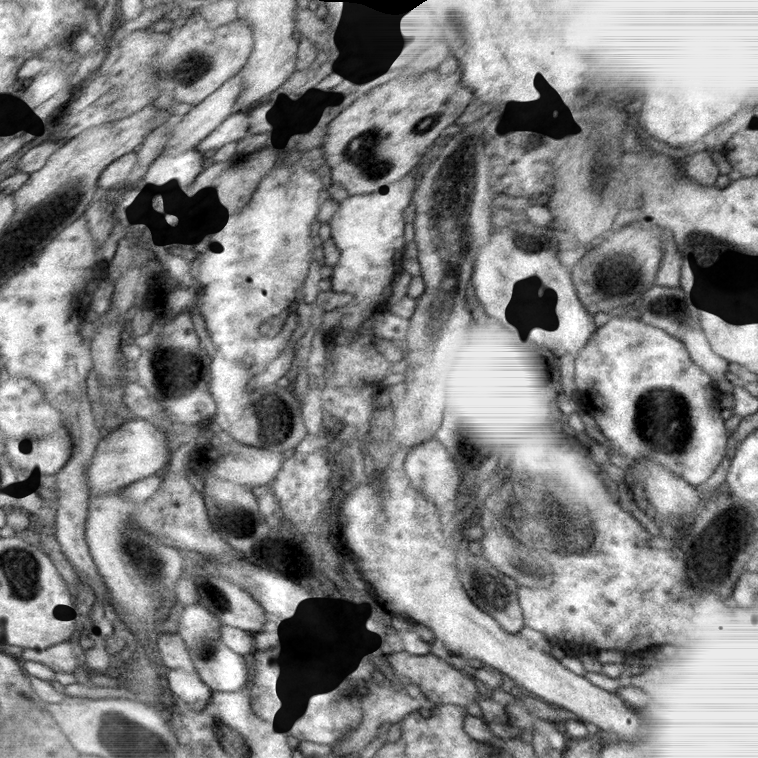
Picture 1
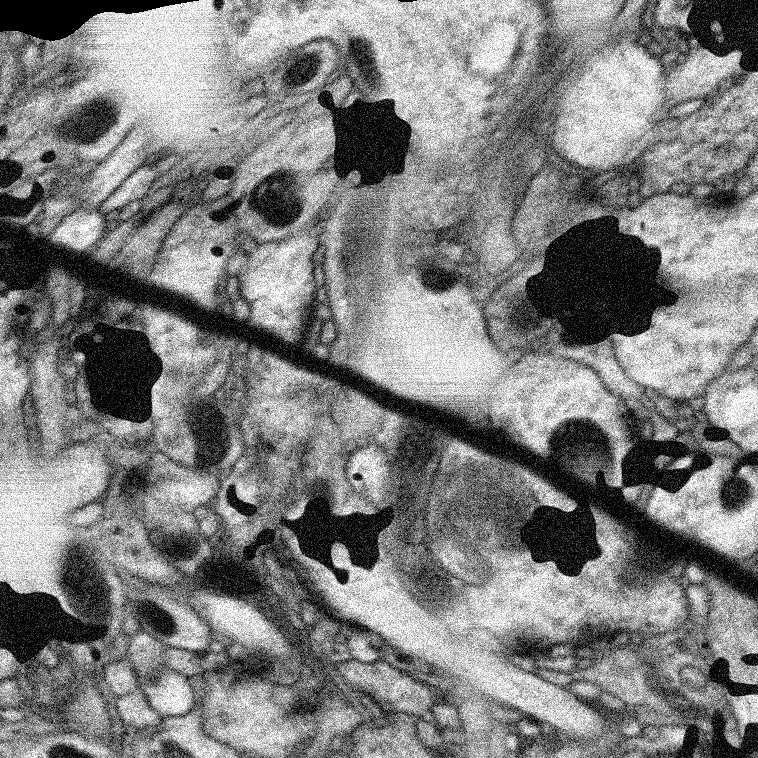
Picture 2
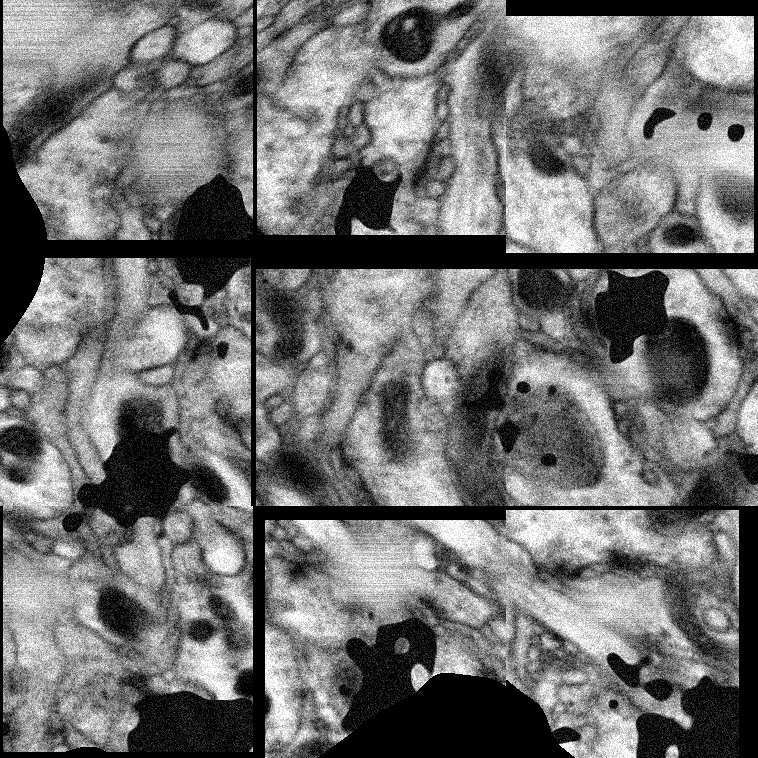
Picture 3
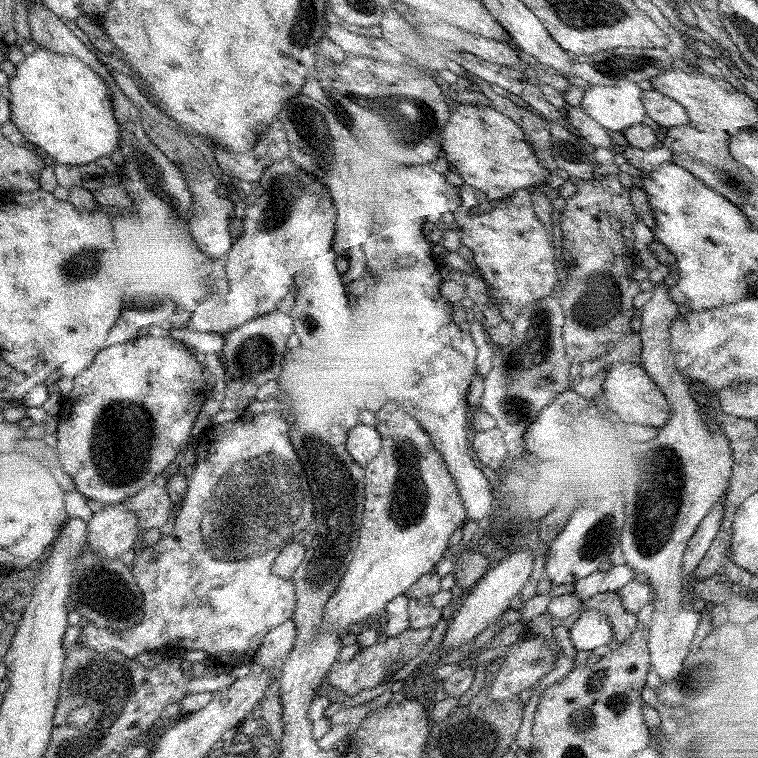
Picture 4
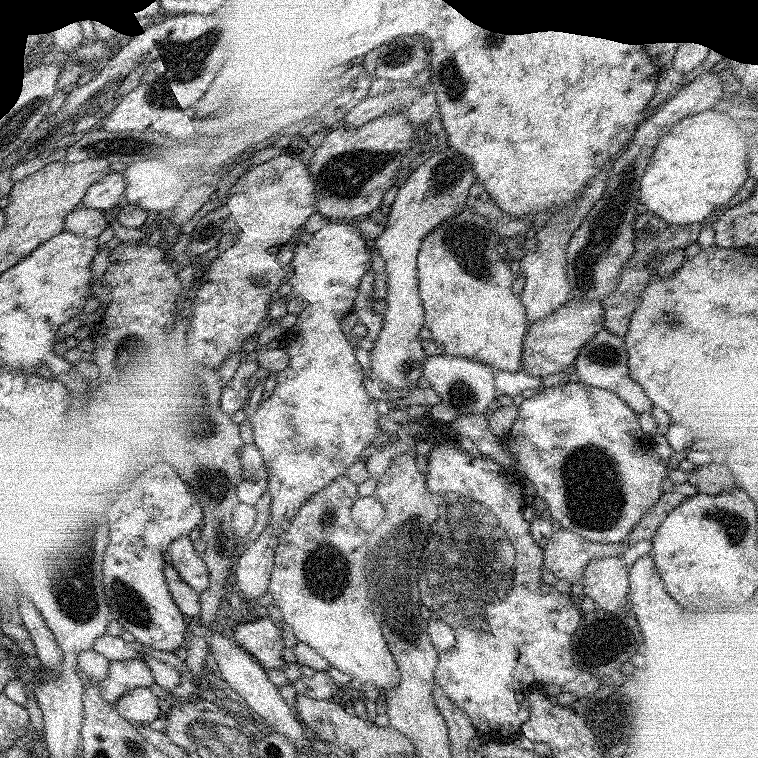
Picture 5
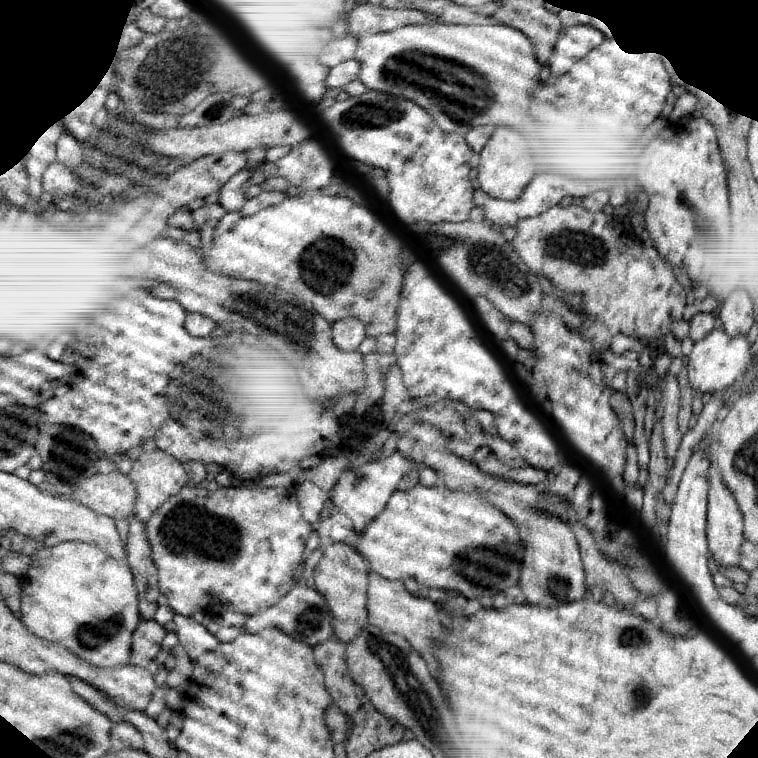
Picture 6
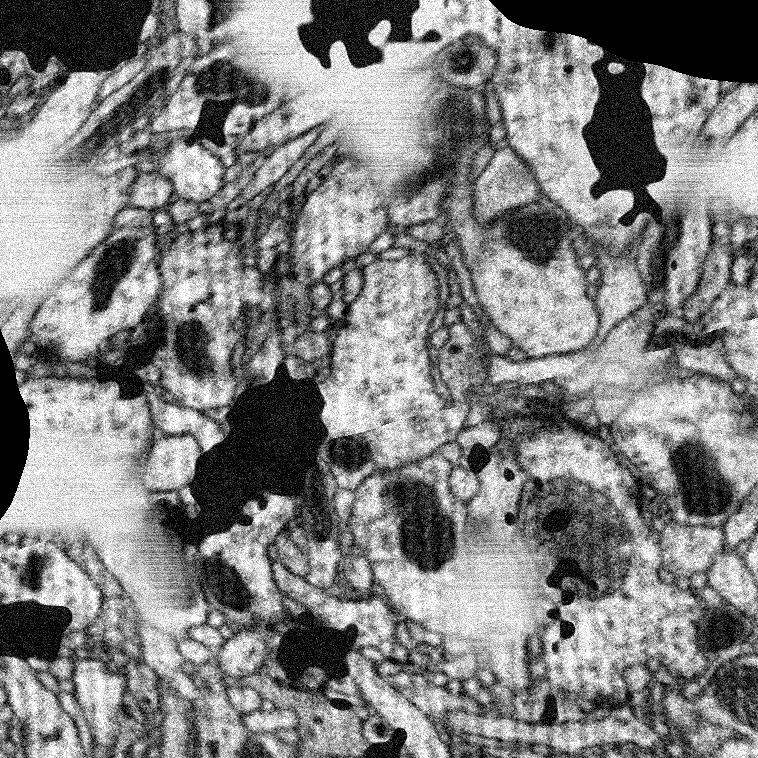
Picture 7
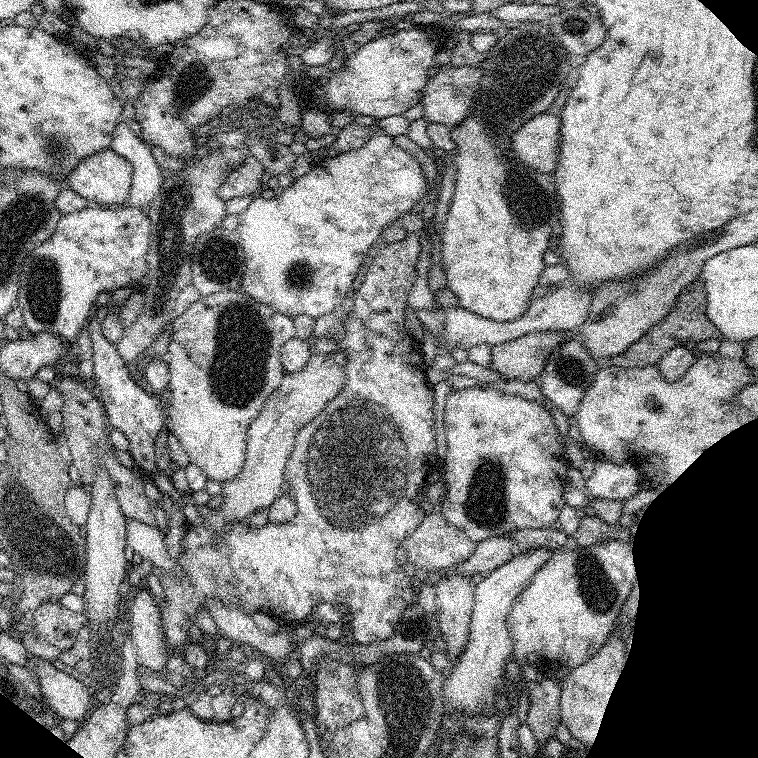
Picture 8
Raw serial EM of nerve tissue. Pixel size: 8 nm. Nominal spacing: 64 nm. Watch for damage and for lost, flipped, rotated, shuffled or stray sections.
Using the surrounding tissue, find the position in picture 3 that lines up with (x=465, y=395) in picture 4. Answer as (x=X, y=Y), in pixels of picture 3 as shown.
(x=334, y=336)

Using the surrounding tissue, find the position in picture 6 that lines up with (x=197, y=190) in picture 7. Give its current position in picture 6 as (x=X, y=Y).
(x=707, y=352)

